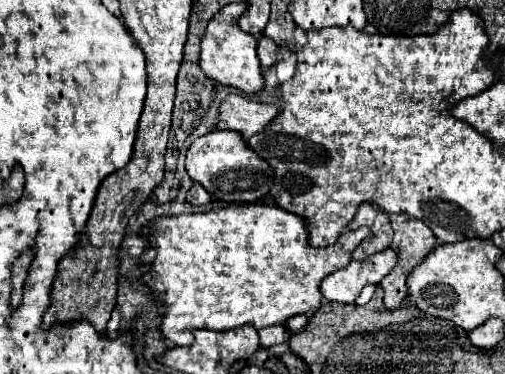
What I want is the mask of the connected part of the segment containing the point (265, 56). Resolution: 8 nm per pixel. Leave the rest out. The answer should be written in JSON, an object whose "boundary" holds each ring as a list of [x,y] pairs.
{"boundary":[[[262,36],[258,40],[258,58],[260,58],[260,64],[262,64],[264,70],[270,68],[272,64],[276,64],[278,52],[280,52],[280,48],[278,48],[278,44],[274,40],[270,40],[266,36]]]}

